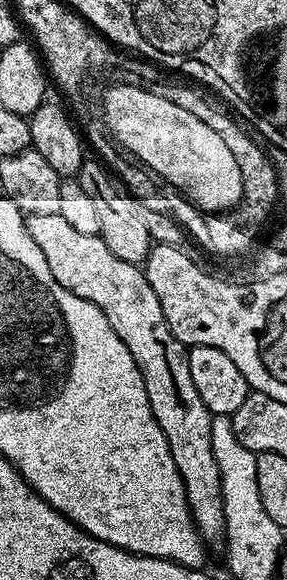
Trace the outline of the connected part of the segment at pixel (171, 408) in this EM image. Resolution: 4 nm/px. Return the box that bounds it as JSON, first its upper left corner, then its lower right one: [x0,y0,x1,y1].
[27,213,226,544]

